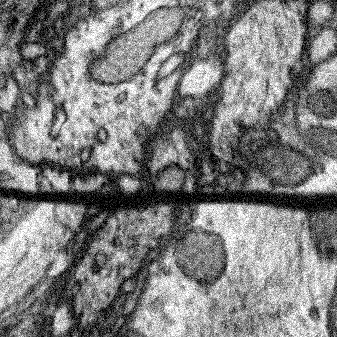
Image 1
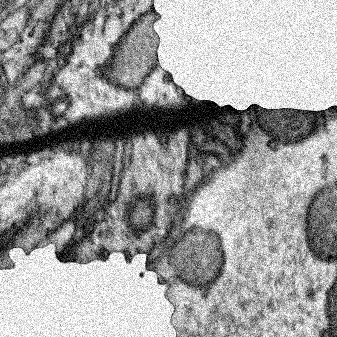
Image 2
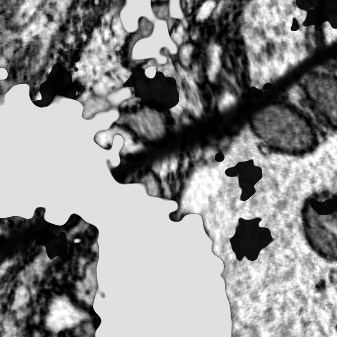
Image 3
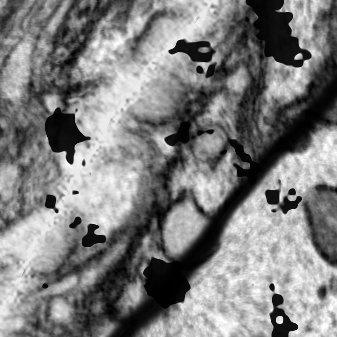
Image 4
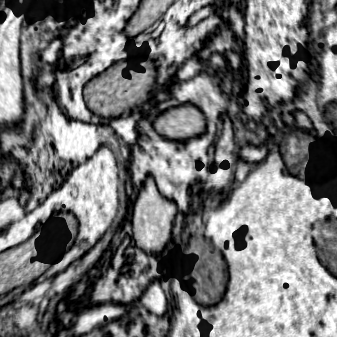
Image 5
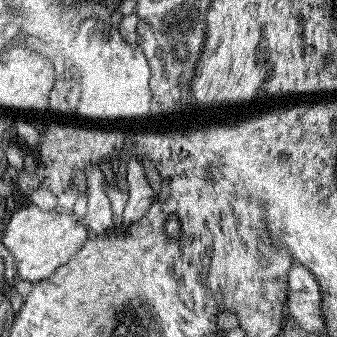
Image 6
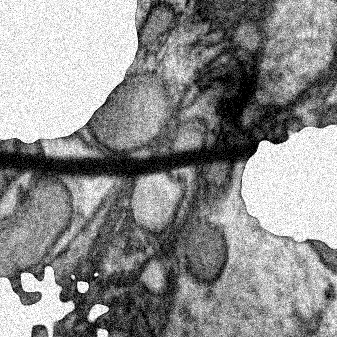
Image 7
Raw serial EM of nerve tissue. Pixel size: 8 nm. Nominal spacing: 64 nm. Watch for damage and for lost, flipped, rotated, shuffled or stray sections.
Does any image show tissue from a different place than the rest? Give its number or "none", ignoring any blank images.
6

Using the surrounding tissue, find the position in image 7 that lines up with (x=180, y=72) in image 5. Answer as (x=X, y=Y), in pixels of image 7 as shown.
(x=183, y=101)

